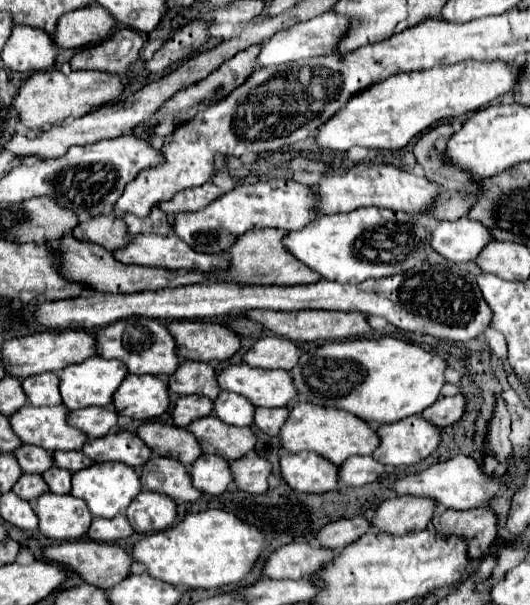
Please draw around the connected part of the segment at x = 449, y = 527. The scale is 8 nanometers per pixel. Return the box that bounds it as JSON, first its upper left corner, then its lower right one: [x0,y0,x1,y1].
[433,509,497,559]

